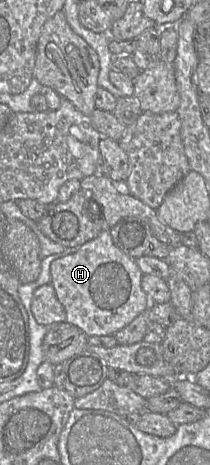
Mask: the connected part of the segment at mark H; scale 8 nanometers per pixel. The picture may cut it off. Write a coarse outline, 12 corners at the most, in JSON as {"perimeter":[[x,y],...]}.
{"perimeter":[[103,230],[52,261],[65,321],[114,336],[150,308]]}

